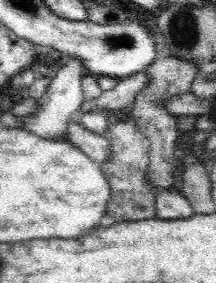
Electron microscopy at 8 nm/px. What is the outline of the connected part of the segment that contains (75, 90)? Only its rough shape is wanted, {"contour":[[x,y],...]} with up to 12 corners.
{"contour":[[78,58],[56,70],[37,111],[17,117],[41,138],[64,139],[84,100]]}

